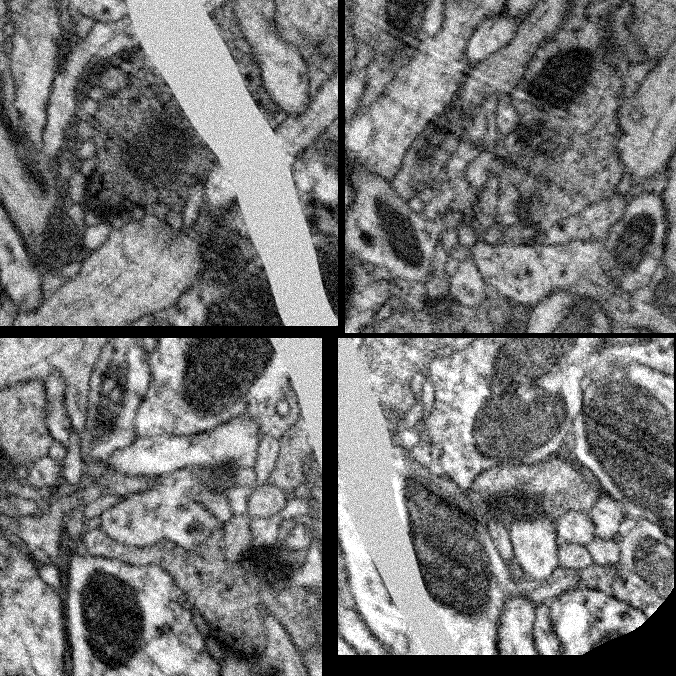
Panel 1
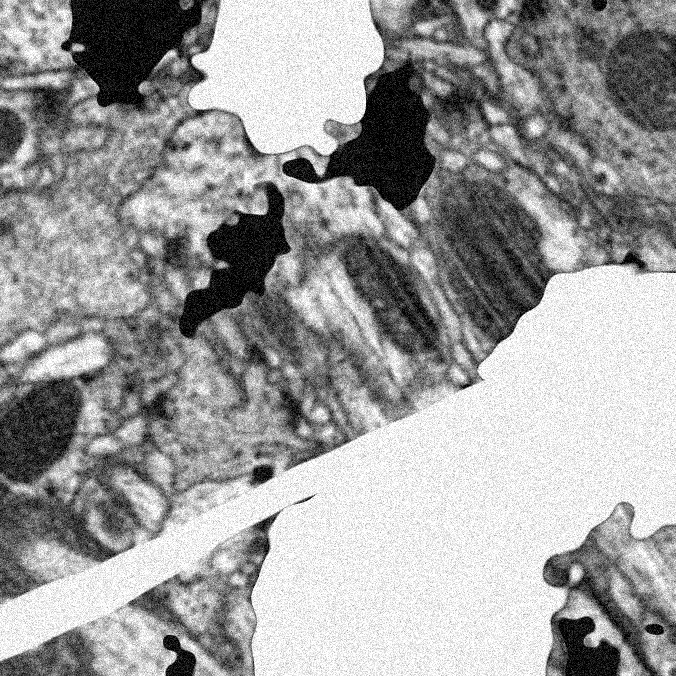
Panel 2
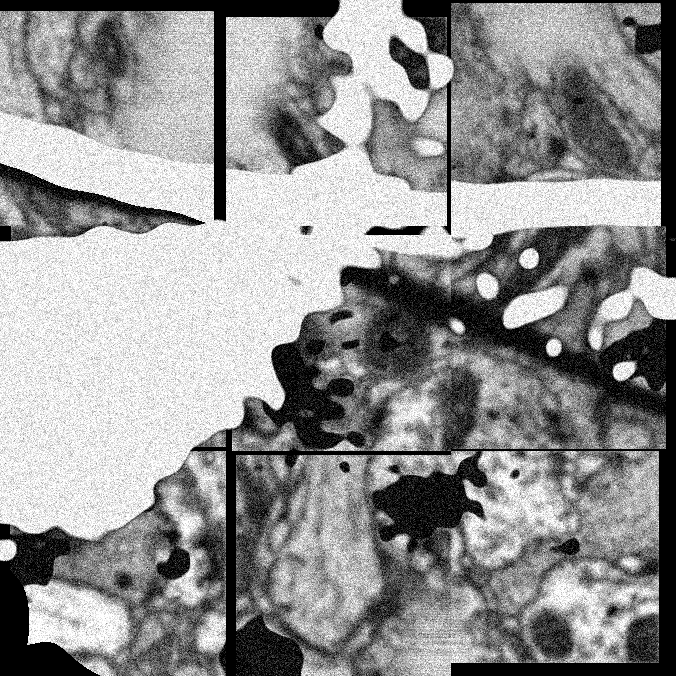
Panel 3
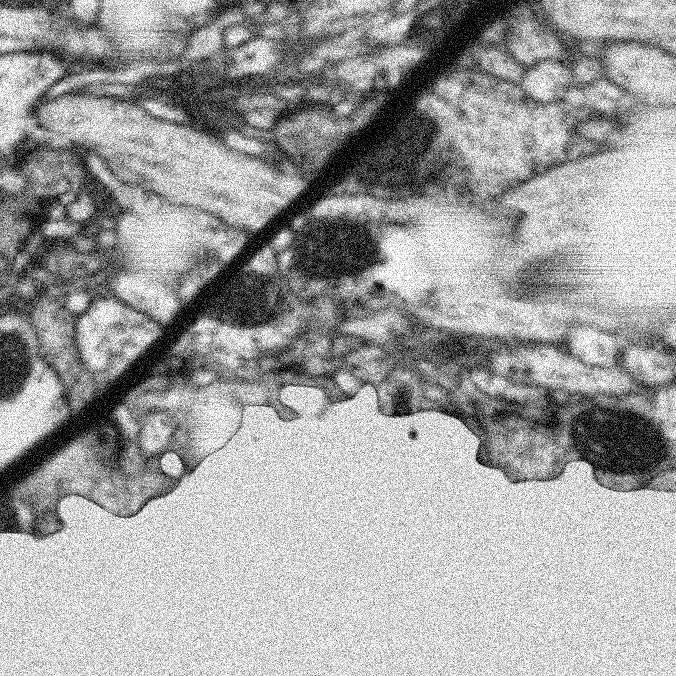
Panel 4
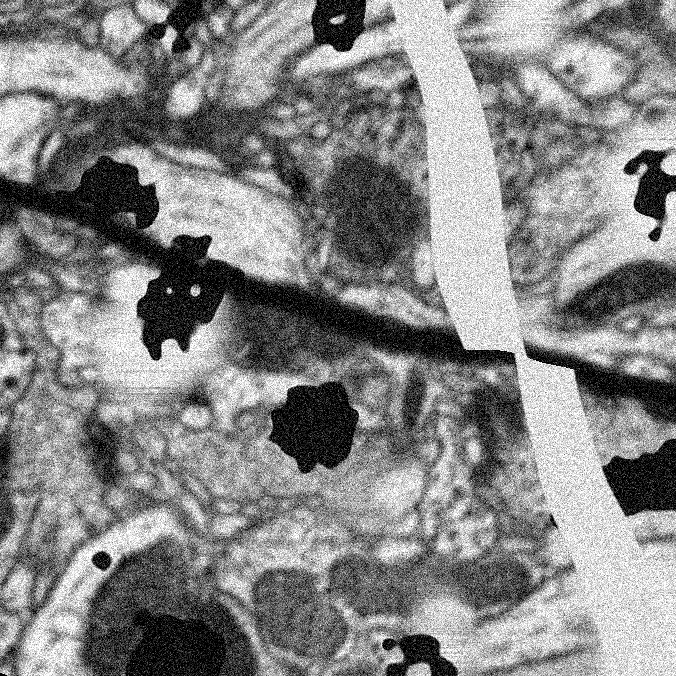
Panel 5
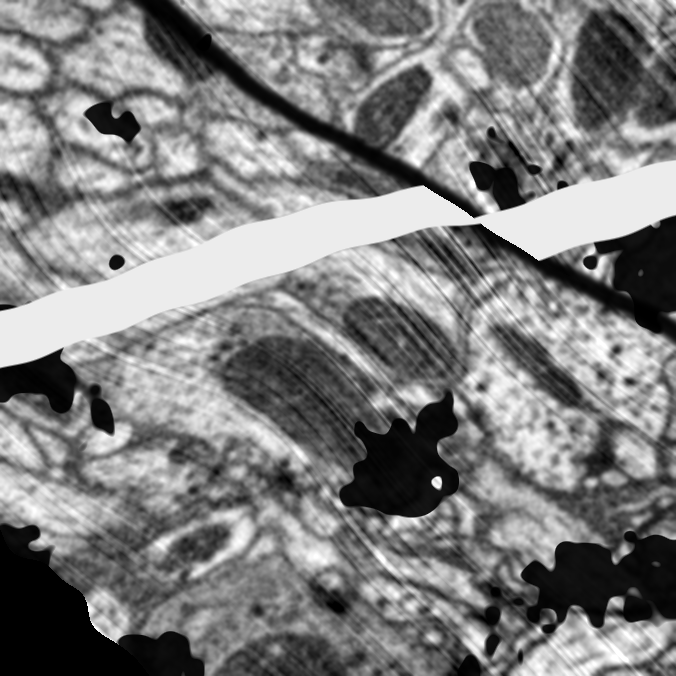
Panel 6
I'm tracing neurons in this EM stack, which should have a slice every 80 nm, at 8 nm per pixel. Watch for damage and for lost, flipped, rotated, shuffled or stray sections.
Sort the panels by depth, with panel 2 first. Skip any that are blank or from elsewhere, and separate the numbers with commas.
2, 6, 3, 4, 5, 1

